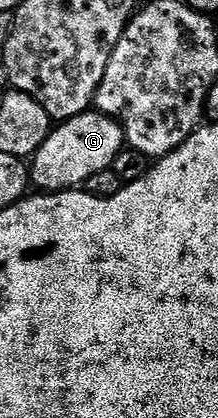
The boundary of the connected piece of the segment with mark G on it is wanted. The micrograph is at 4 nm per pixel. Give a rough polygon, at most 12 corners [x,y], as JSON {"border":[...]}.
{"border":[[90,109],[60,122],[29,163],[30,186],[74,191],[110,171],[122,125]]}

